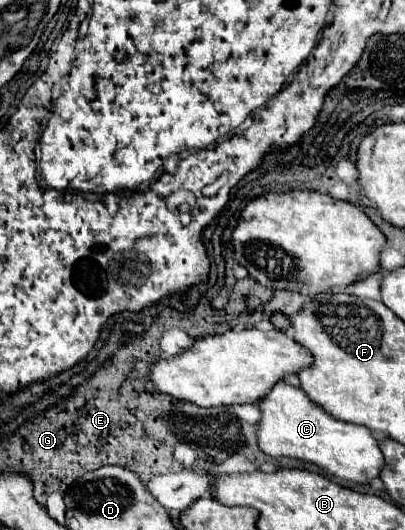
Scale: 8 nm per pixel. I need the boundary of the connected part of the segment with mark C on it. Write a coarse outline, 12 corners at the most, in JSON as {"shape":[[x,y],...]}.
{"shape":[[277,381],[257,401],[257,445],[367,483],[383,453]]}

